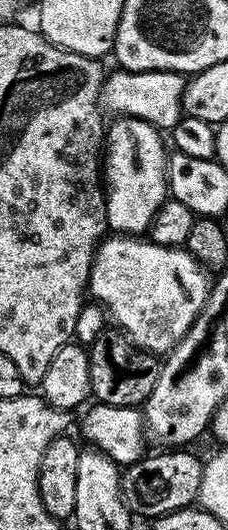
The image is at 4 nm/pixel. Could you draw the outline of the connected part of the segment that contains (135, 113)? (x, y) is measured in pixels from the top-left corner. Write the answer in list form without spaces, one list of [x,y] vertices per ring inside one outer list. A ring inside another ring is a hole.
[[[114,69],[102,80],[102,106],[114,117],[143,119],[159,129],[173,129],[182,120],[187,76],[180,71],[123,71]]]

